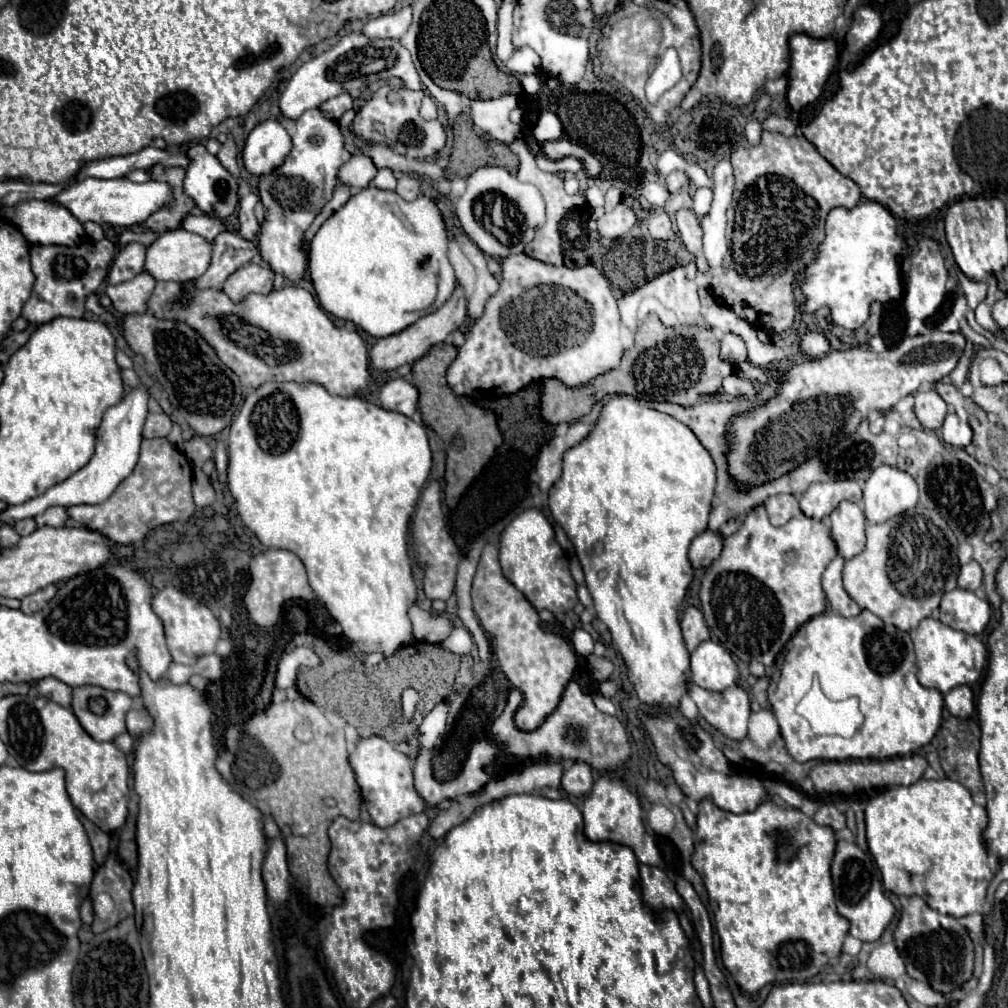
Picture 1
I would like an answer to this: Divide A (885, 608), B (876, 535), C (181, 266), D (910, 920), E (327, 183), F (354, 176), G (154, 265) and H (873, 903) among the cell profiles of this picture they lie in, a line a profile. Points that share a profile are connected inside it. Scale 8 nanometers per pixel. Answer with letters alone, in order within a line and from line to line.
A B
C G
D
E
F
H

